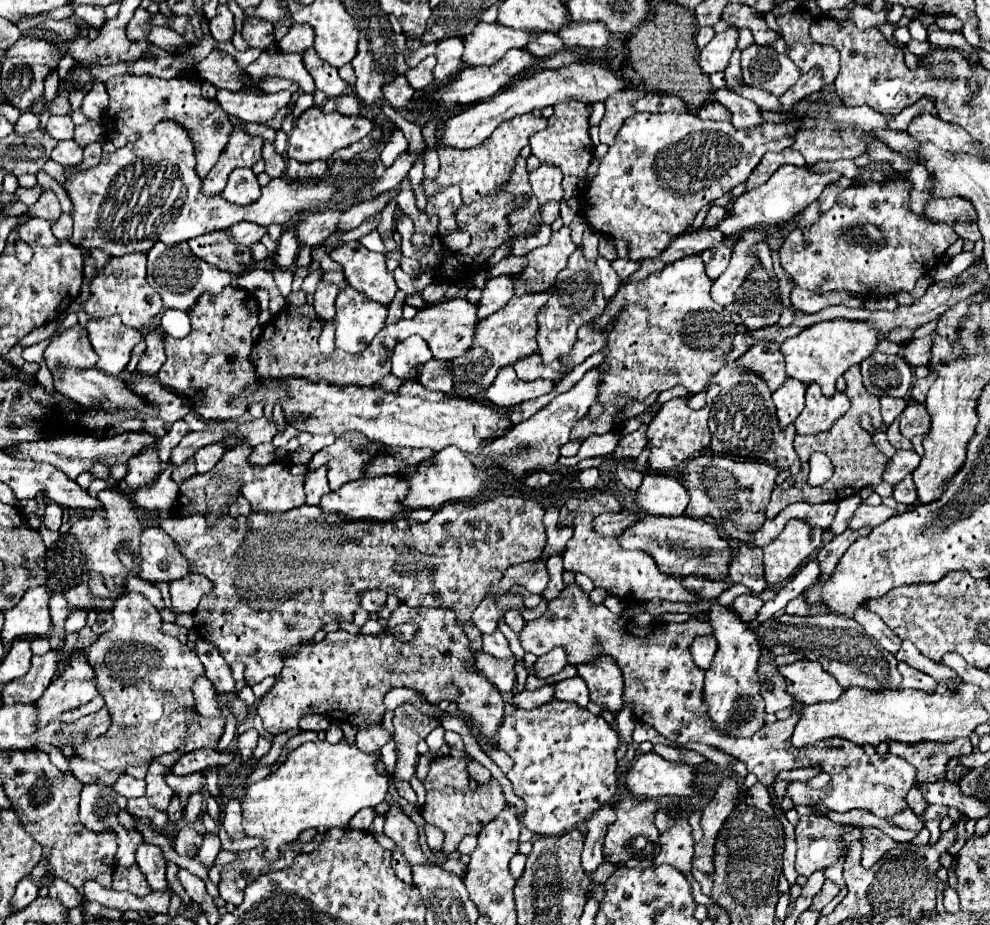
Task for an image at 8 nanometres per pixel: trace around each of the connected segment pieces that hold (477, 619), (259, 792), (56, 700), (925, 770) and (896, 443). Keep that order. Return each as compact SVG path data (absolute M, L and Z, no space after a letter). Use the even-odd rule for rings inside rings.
M510 591L498 595L498 597L488 597L484 599L478 609L472 613L472 623L480 627L482 633L492 633L498 629L500 615L506 609L520 609L520 599L512 595Z
M346 739L342 743L332 745L328 741L316 741L316 743L304 743L296 751L288 755L288 759L266 779L250 783L236 791L236 799L240 801L242 807L242 825L244 825L244 835L246 837L260 837L264 839L264 859L266 861L276 861L278 859L278 847L284 843L290 843L298 839L298 835L304 829L310 827L348 827L348 821L364 807L376 807L378 803L384 801L384 793L388 791L388 773L378 775L374 763L380 759L380 753L362 753L356 749L356 745L348 745Z
M86 657L68 659L64 671L52 681L36 703L38 727L46 727L60 713L90 703L98 695L94 669Z
M956 739L952 743L890 743L890 753L906 759L916 769L918 783L934 783L946 777L946 765L952 757L972 753L970 739Z
M894 421L894 423L886 429L886 435L888 435L888 441L892 443L892 447L896 447L896 449L914 449L912 443L900 435L900 431L898 431L898 421Z

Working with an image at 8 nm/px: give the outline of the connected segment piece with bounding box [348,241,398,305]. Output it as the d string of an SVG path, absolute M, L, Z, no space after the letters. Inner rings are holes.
M354 241L348 249L348 259L350 259L350 267L364 267L364 269L358 269L354 271L354 275L350 275L348 283L358 289L358 291L364 291L370 299L382 303L382 305L388 305L398 287L394 283L394 277L392 273L386 269L386 257L382 253L374 253L374 251L368 251L366 247L364 253L360 255L360 249L358 249L358 241ZM358 261L364 261L364 263L358 263Z

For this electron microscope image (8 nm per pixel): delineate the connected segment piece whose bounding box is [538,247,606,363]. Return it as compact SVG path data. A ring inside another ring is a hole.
M578 247L572 255L568 265L556 275L556 283L552 287L552 297L544 305L544 309L538 313L540 323L556 323L554 327L540 327L540 353L544 363L552 363L554 359L560 359L560 355L566 355L572 349L572 343L576 343L576 331L590 323L600 311L604 311L606 299L602 295L602 283L600 283L600 271L594 261L588 261L582 255L582 247Z

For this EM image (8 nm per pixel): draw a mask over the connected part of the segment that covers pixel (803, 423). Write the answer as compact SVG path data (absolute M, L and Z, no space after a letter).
M810 385L806 389L806 407L796 417L794 427L800 435L816 435L820 431L830 431L846 411L850 403L846 393L836 393L832 399L824 397L820 387Z

